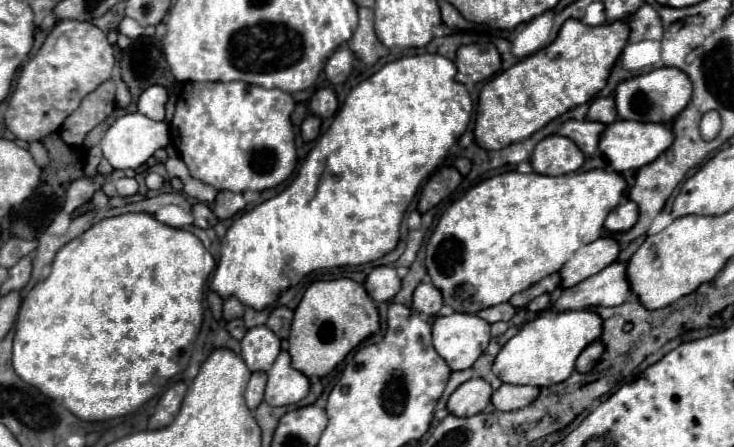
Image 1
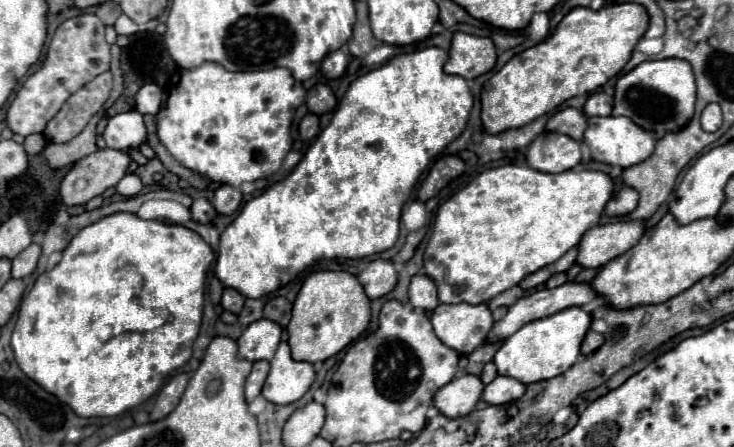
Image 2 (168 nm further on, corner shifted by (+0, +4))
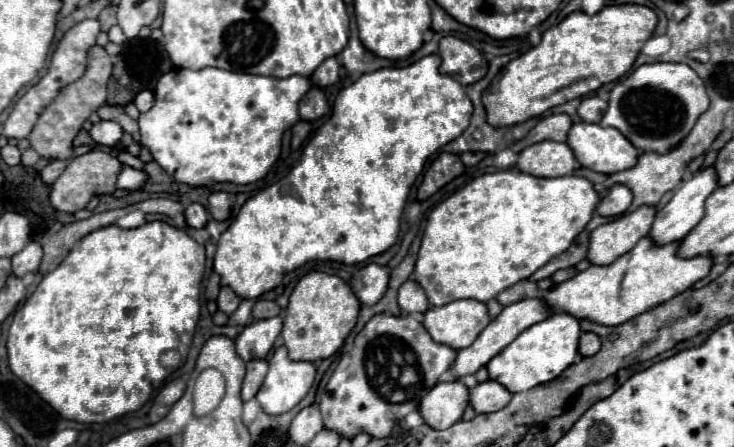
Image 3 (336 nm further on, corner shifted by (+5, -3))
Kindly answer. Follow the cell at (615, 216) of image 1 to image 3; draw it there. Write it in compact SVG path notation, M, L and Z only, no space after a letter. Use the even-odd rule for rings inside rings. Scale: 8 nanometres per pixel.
M616 184L616 186L610 188L608 196L600 200L600 204L596 208L596 214L610 216L610 218L620 216L630 208L630 204L632 204L632 192L626 186Z

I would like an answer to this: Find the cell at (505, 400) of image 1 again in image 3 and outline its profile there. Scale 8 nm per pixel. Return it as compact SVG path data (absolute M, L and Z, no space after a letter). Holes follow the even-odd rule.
M494 380L482 382L474 390L470 390L470 404L478 414L502 410L510 402L510 398L512 394Z

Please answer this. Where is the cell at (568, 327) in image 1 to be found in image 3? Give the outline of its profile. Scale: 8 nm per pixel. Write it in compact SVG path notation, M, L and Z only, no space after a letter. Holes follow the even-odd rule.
M554 312L550 318L526 328L514 342L510 342L498 356L488 362L486 368L490 380L500 382L512 394L516 394L558 378L570 364L574 364L578 356L580 334L582 330L578 318L568 312Z

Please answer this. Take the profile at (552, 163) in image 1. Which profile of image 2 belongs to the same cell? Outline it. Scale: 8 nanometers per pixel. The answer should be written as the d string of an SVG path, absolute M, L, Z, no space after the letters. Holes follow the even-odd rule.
M545 131L527 147L525 157L527 165L537 171L561 173L573 169L581 161L581 145L567 135Z

